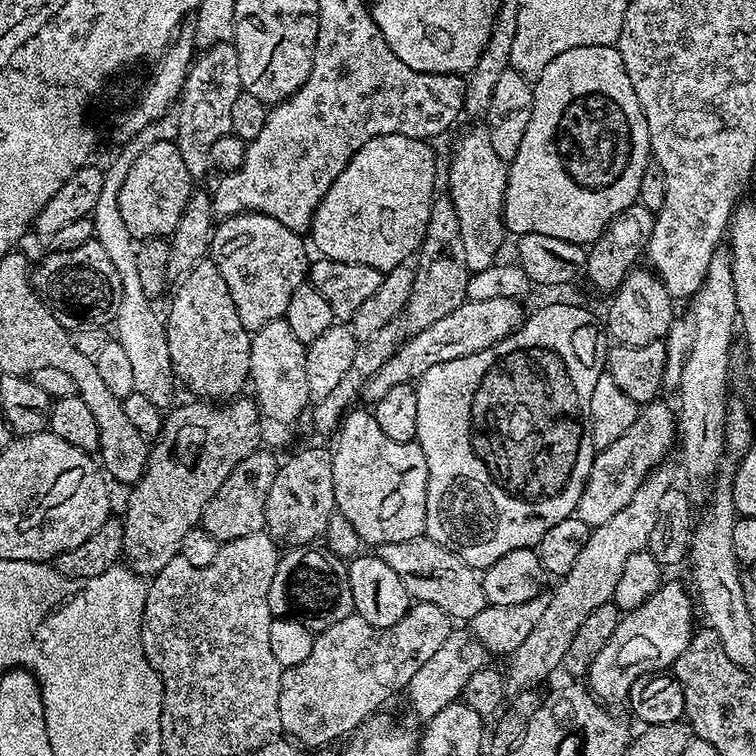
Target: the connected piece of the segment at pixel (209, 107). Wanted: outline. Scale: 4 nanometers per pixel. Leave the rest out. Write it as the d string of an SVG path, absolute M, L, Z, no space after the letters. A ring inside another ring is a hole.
M235 43L216 44L213 48L205 49L192 61L192 69L188 71L184 91L178 101L178 134L174 143L178 146L182 162L186 162L186 170L190 170L193 181L200 182L210 172L210 146L214 146L218 138L231 133L230 113L234 110L234 102L241 90Z

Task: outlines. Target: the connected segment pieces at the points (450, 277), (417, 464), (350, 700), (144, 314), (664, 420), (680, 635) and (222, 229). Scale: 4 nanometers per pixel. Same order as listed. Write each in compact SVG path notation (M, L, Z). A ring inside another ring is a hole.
M436 198L432 201L432 214L428 223L428 230L424 235L424 242L420 245L420 251L418 253L420 269L418 267L415 269L412 293L404 311L404 319L407 322L408 331L412 334L422 332L434 325L435 322L438 322L439 319L446 318L451 311L456 310L458 306L462 306L470 296L470 292L468 292L470 273L468 270L468 255L466 254L468 237L464 231L464 222L459 208L451 199L440 199Z
M356 411L345 415L338 429L340 445L332 452L339 513L353 523L365 545L423 537L430 524L426 454L419 443L394 442L371 411Z
M419 602L413 603L407 614L394 622L394 626L370 626L366 618L355 614L342 618L342 622L334 622L334 626L323 629L316 636L314 650L310 650L310 655L303 662L298 662L298 666L293 668L283 669L284 677L278 698L281 729L301 745L328 744L347 732L355 733L355 728L371 712L378 711L395 692L403 693L407 689L410 678L418 674L429 658L434 658L438 646L446 642L453 630L454 621L446 614L446 610Z
M119 149L113 155L110 166L107 165L105 169L102 194L99 195L92 215L95 222L95 237L97 243L100 243L110 255L111 262L114 263L119 277L122 278L123 298L116 319L116 326L118 326L116 338L126 350L126 354L130 356L130 366L134 367L136 387L154 396L159 396L158 394L168 396L174 390L176 375L170 358L167 325L163 315L161 313L159 315L154 308L153 299L147 297L142 288L142 281L139 279L136 237L121 218L121 188L129 172L128 156L124 156Z
M655 400L645 405L638 423L618 439L611 441L605 451L603 449L597 453L591 478L576 511L580 520L586 522L590 528L608 522L628 505L652 472L663 465L663 459L674 440L676 444L678 420L675 411L662 401Z
M676 580L670 581L669 584L668 581L661 583L660 588L646 602L642 602L642 606L625 611L621 615L618 630L614 630L610 642L602 646L598 658L588 667L586 673L587 687L597 697L605 701L627 701L636 679L657 670L671 669L675 665L676 659L686 651L694 635L694 596L689 592Z
M243 212L240 216L230 216L217 223L216 233L212 235L211 255L218 270L222 270L222 278L226 278L226 286L230 286L230 298L234 298L238 318L242 318L242 326L248 333L287 317L294 290L305 283L310 272L310 255L300 240L303 240L301 233L282 226L280 220L265 216L262 212Z

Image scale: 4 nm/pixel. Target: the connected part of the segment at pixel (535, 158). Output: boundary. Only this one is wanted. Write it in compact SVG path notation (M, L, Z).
M595 44L594 46L574 46L554 62L550 62L538 76L538 87L536 88L536 109L530 118L530 126L526 128L526 138L522 140L522 146L518 154L510 161L508 170L508 194L505 200L505 215L509 227L516 234L525 232L537 232L538 234L550 234L554 238L566 238L566 242L575 244L591 245L608 228L609 222L618 214L622 214L632 204L637 203L640 198L640 188L644 184L644 175L652 156L652 142L648 119L644 113L642 102L636 93L633 73L626 63L626 56L619 47L610 44Z

